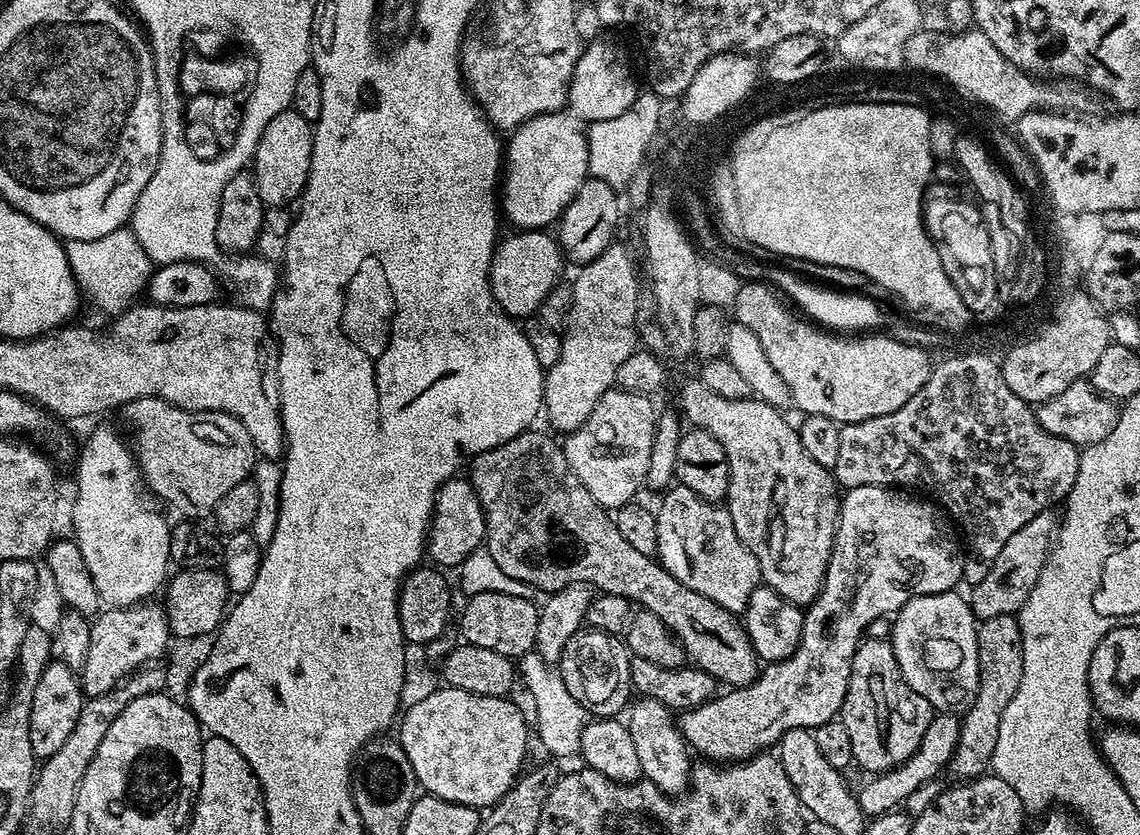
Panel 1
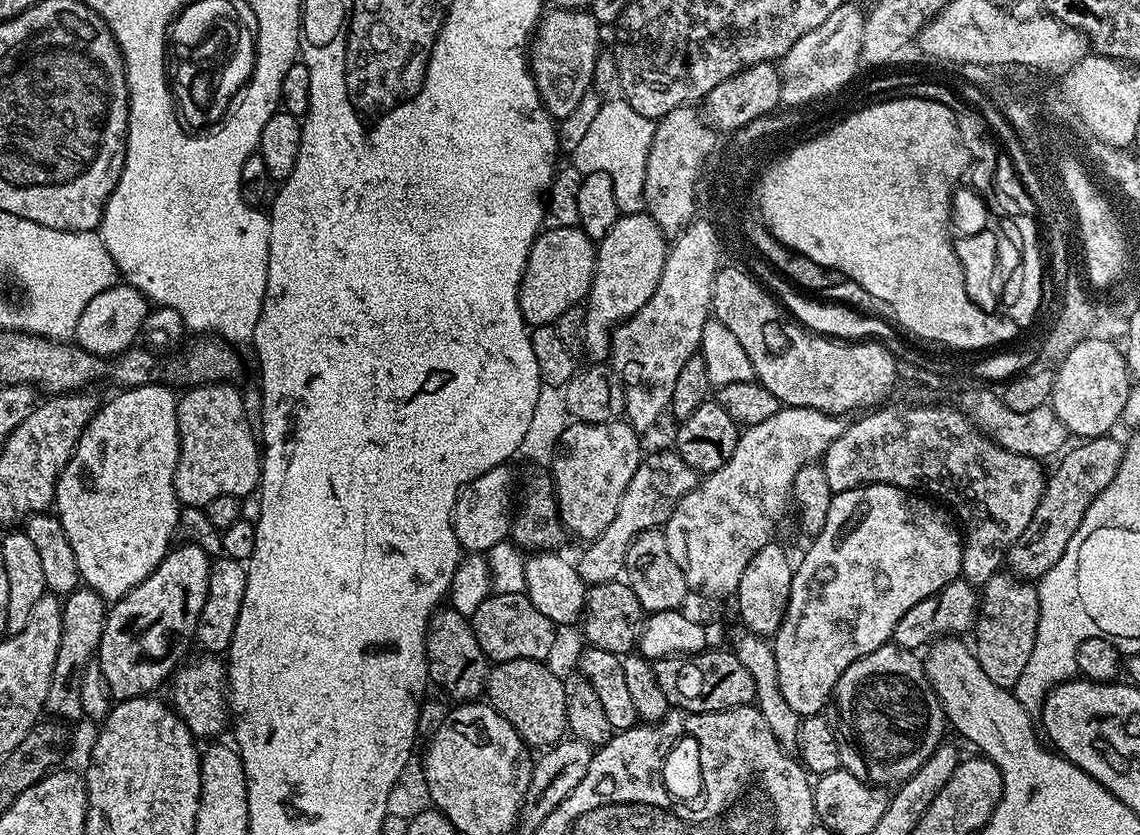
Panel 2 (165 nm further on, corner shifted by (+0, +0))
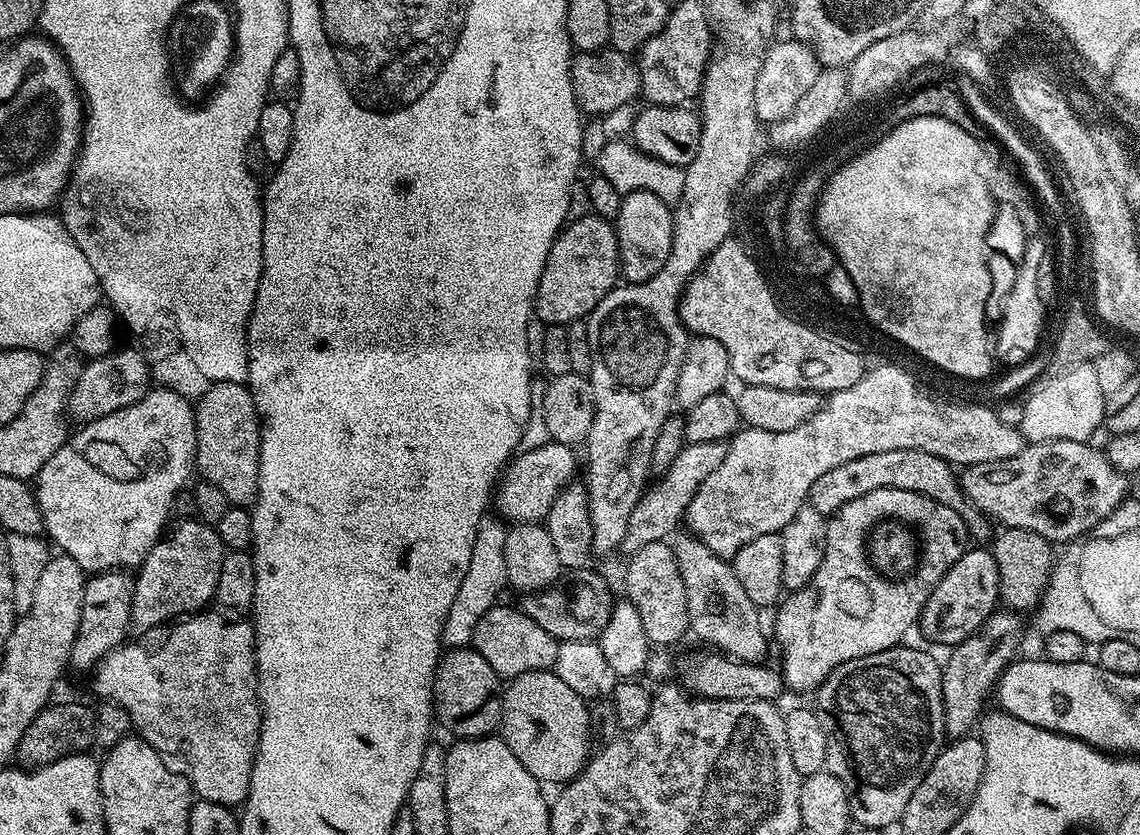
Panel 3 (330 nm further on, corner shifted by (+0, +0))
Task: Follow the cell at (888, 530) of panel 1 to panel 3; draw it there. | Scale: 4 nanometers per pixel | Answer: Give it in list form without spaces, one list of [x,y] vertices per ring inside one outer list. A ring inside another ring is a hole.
[[[883,488],[870,490],[870,494],[854,498],[854,502],[846,502],[846,506],[839,508],[827,521],[828,529],[822,532],[822,562],[814,578],[775,609],[776,640],[784,655],[782,675],[789,689],[811,693],[840,664],[897,647],[911,628],[913,631],[934,586],[938,586],[948,568],[954,566],[966,550],[964,539],[968,532],[964,529],[964,520],[948,506],[923,492]]]

